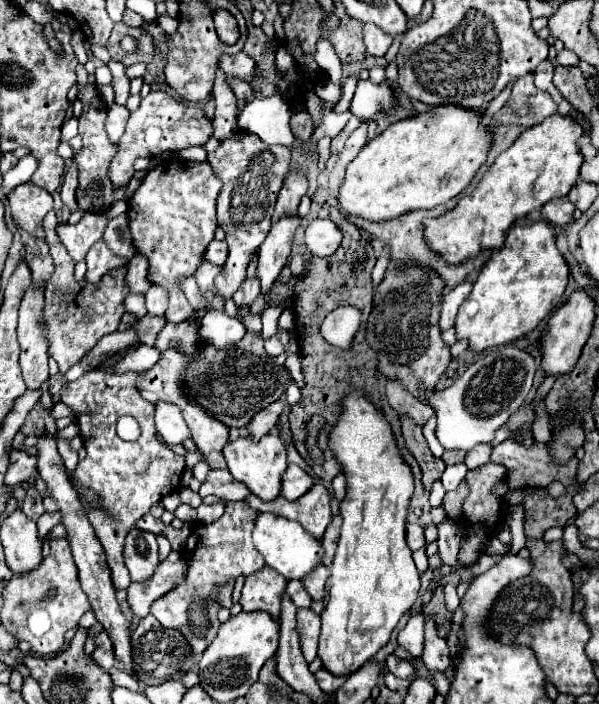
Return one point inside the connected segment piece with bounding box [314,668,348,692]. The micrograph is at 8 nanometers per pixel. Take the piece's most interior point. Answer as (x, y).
(327, 681)

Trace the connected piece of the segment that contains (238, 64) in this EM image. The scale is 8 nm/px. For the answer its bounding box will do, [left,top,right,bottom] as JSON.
[220,52,256,84]

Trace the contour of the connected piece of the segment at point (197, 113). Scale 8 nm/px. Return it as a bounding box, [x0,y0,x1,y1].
[110,92,212,188]

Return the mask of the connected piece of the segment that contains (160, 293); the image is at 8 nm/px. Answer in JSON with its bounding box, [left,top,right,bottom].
[146,286,168,316]

